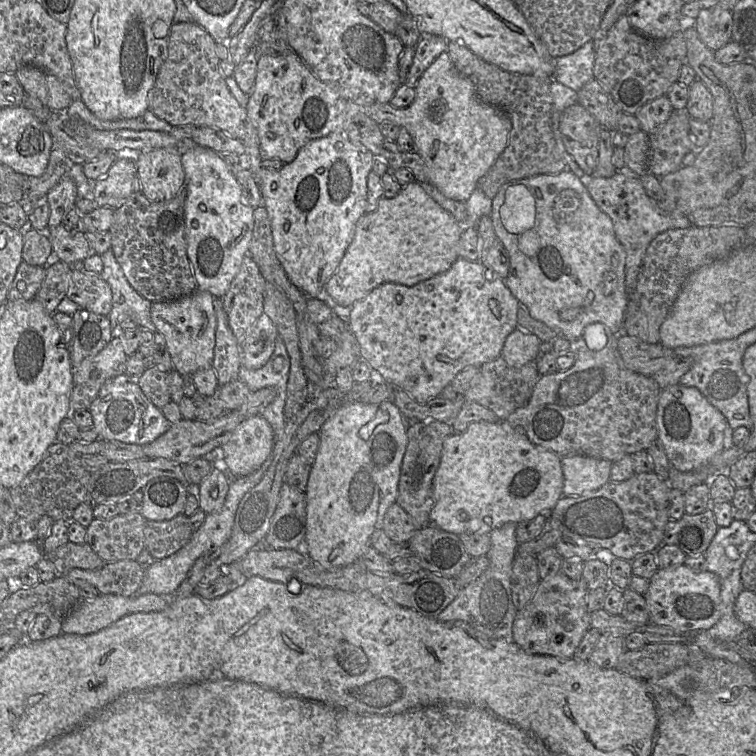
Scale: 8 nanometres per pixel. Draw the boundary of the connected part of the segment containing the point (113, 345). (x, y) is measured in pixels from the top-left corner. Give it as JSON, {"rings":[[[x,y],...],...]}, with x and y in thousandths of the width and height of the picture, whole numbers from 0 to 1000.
{"rings":[[[155,444],[130,468],[112,474],[103,485],[97,487],[91,552],[101,542],[118,542],[138,507],[165,495],[168,476],[160,448]]]}

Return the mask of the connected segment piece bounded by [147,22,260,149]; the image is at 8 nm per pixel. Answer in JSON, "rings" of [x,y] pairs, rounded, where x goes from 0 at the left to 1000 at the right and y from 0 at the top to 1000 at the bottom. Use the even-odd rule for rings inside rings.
{"rings":[[[257,29],[229,30],[220,77],[212,87],[202,115],[196,122],[196,146],[230,167],[255,165],[288,169],[304,181],[316,184],[323,193],[343,193],[341,175],[324,142],[316,139],[294,102],[286,71],[286,56],[265,33]]]}

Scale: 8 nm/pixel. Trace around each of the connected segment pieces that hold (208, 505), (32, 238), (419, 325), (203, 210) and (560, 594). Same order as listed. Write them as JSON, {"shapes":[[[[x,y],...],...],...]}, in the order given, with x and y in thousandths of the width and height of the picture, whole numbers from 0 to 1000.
{"shapes":[[[[282,619],[261,644],[263,672],[272,680],[290,676],[296,668],[303,639],[302,631],[294,623]]],[[[36,302],[30,307],[30,345],[42,352],[58,353],[79,343],[71,341],[69,323],[61,307]]],[[[606,340],[599,351],[589,360],[560,370],[546,378],[537,378],[525,374],[507,374],[493,382],[483,394],[470,399],[463,409],[460,431],[476,460],[478,475],[484,478],[493,488],[500,501],[517,508],[520,512],[533,515],[553,533],[579,525],[583,517],[601,499],[619,484],[635,485],[663,470],[663,464],[671,444],[684,434],[684,410],[688,399],[680,393],[663,368],[651,366],[646,362],[642,352],[635,345],[620,345]]],[[[257,192],[241,200],[239,217],[245,229],[246,246],[243,291],[247,339],[257,357],[261,382],[278,386],[284,394],[294,394],[315,361],[323,340],[329,336],[336,275],[324,269],[311,231],[303,225],[288,201]]],[[[742,755],[716,766],[701,795],[683,810],[679,823],[680,851],[700,865],[758,870],[780,831],[780,810],[775,796],[778,780],[771,765],[757,767]]]]}

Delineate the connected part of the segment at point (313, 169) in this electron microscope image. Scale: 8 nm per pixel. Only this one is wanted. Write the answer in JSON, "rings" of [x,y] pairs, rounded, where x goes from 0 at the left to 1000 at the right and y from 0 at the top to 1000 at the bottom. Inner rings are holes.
{"rings":[[[439,176],[409,187],[392,209],[370,225],[345,221],[339,241],[347,258],[361,311],[366,341],[385,374],[407,393],[429,392],[429,378],[448,352],[466,320],[472,294],[484,282],[485,235],[495,205],[479,192],[467,190],[456,176]]]}

